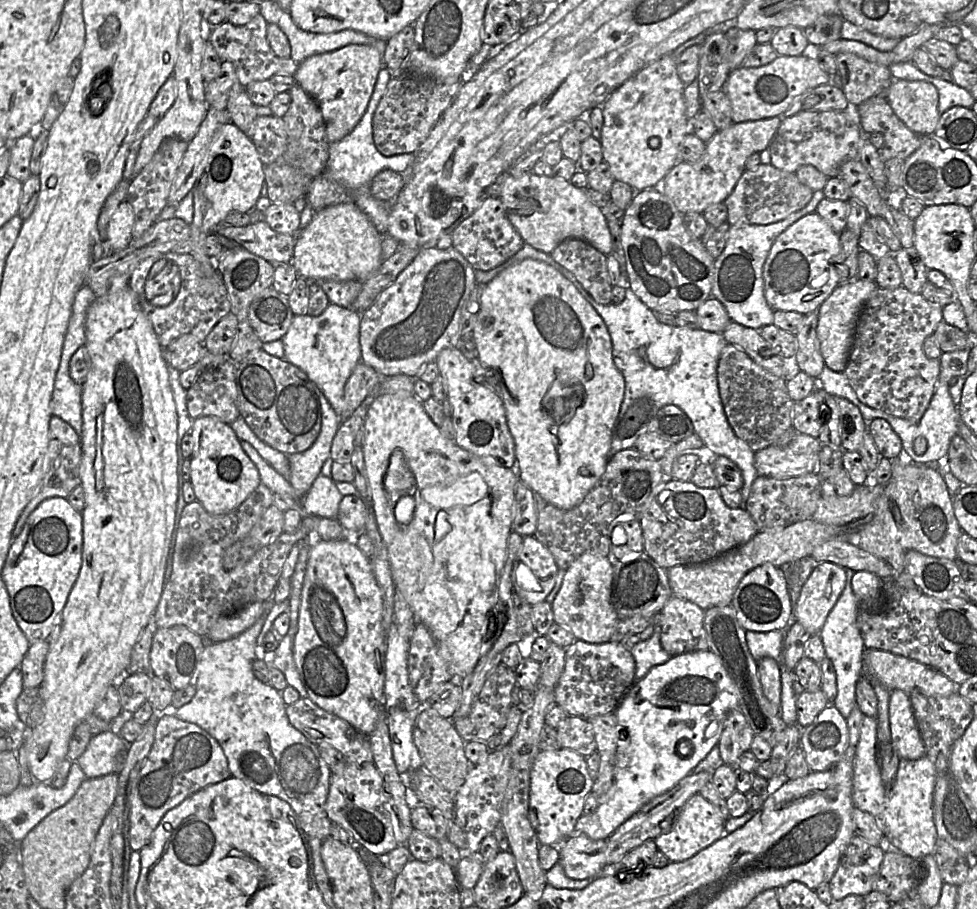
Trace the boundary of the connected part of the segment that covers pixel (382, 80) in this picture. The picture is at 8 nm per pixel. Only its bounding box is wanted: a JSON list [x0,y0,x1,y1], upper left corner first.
[327,66,415,238]

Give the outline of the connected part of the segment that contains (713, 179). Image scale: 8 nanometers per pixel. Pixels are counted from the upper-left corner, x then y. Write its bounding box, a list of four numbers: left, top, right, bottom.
[664,116,781,214]

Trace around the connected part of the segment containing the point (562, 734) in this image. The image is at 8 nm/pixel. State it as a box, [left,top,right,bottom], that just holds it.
[556,716,597,758]

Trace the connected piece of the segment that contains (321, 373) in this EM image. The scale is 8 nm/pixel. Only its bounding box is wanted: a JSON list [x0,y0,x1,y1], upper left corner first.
[281,303,361,415]

